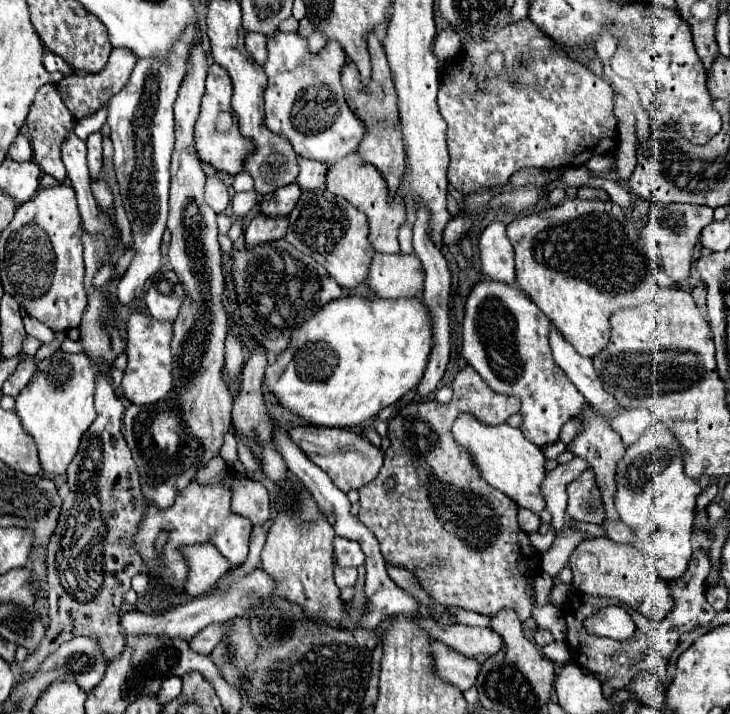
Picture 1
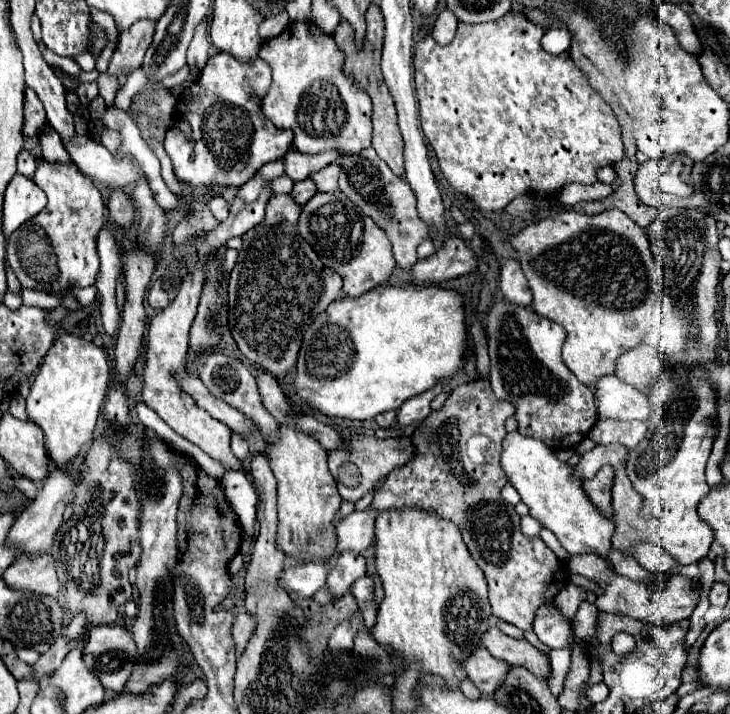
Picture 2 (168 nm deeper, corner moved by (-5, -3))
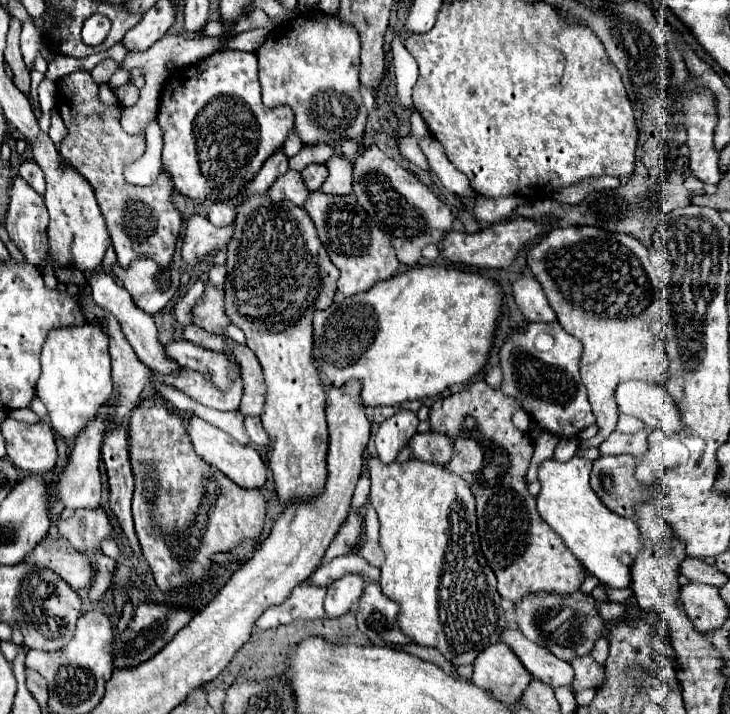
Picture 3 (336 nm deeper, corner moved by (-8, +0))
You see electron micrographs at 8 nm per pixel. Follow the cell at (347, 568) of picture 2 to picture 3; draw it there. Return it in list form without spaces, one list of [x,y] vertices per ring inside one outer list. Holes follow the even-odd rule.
[[[346,574],[326,588],[324,608],[330,618],[342,616],[354,608],[364,590],[364,578],[360,574]]]

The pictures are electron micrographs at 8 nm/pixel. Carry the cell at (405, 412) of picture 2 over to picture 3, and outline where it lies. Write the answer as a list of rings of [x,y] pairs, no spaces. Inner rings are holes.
[[[398,410],[392,418],[380,424],[374,442],[376,442],[376,454],[382,458],[382,462],[394,462],[398,452],[408,444],[408,440],[416,432],[418,422],[420,420],[416,412]]]

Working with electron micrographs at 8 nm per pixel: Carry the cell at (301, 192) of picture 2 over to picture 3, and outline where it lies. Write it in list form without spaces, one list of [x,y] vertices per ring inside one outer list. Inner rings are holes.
[[[312,164],[312,166],[306,166],[302,170],[302,180],[304,180],[306,188],[310,192],[314,192],[314,190],[320,190],[320,186],[326,180],[326,174],[328,174],[328,170],[324,164]]]

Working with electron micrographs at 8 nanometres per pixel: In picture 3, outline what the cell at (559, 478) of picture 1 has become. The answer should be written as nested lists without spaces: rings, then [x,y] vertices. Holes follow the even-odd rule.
[[[640,430],[636,434],[620,434],[612,432],[600,446],[600,456],[618,456],[618,454],[630,454],[634,458],[640,458],[648,450],[648,430]]]

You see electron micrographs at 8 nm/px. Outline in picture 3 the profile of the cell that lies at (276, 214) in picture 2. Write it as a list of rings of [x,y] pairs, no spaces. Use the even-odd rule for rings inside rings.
[[[288,170],[286,174],[282,174],[282,178],[278,178],[278,182],[270,188],[268,198],[272,202],[294,202],[296,206],[304,206],[304,200],[308,196],[308,190],[300,178],[298,172]]]

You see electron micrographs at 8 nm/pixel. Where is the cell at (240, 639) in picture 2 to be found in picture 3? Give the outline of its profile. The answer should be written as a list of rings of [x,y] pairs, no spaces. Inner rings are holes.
[[[308,582],[296,586],[292,590],[292,594],[278,606],[270,606],[258,620],[256,620],[256,628],[258,630],[268,630],[268,628],[276,628],[278,624],[288,624],[294,622],[298,618],[302,620],[316,620],[316,618],[324,618],[324,588],[320,586],[310,586]]]

